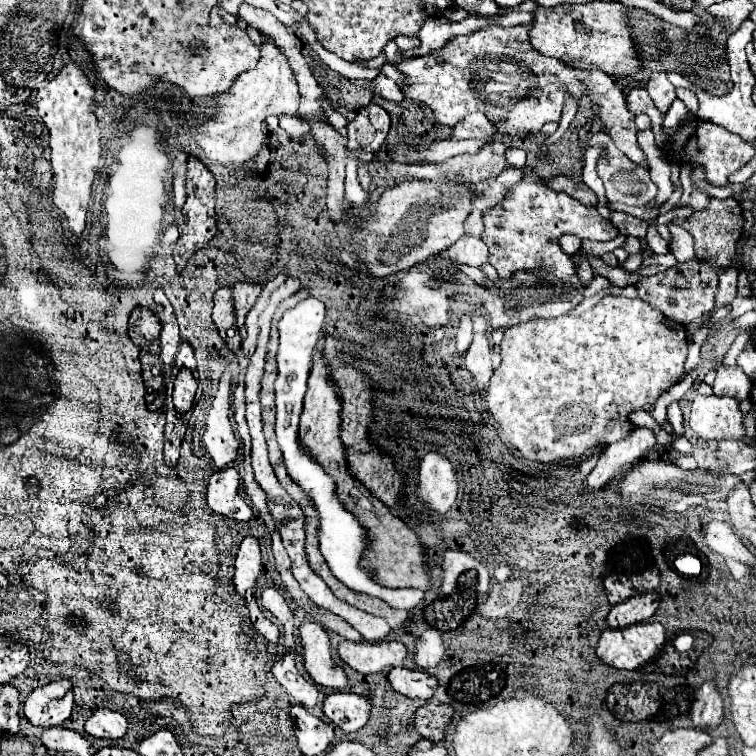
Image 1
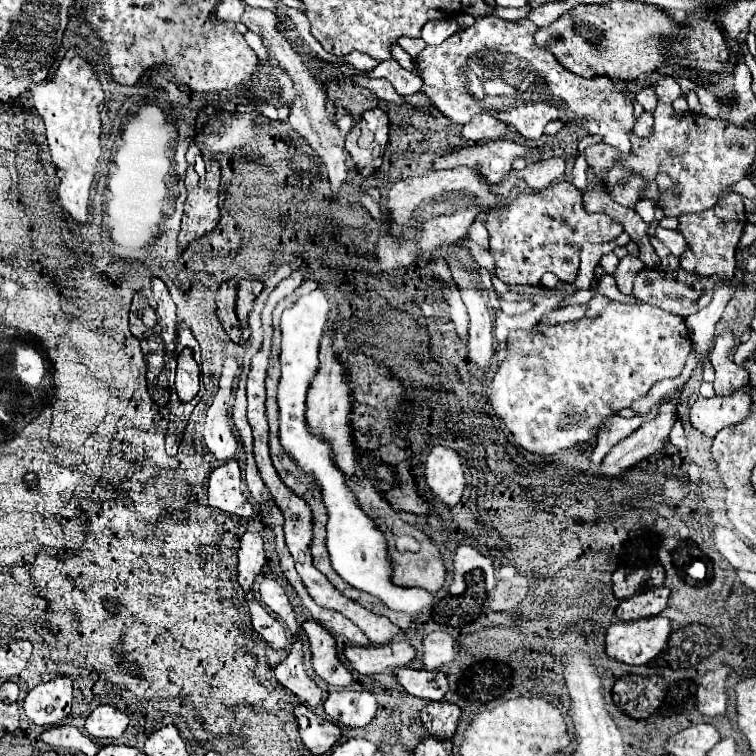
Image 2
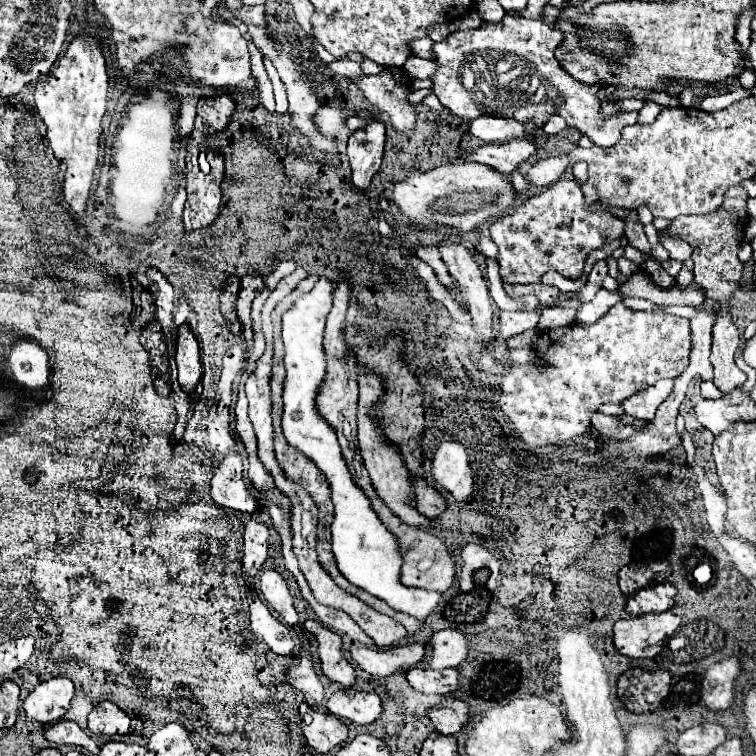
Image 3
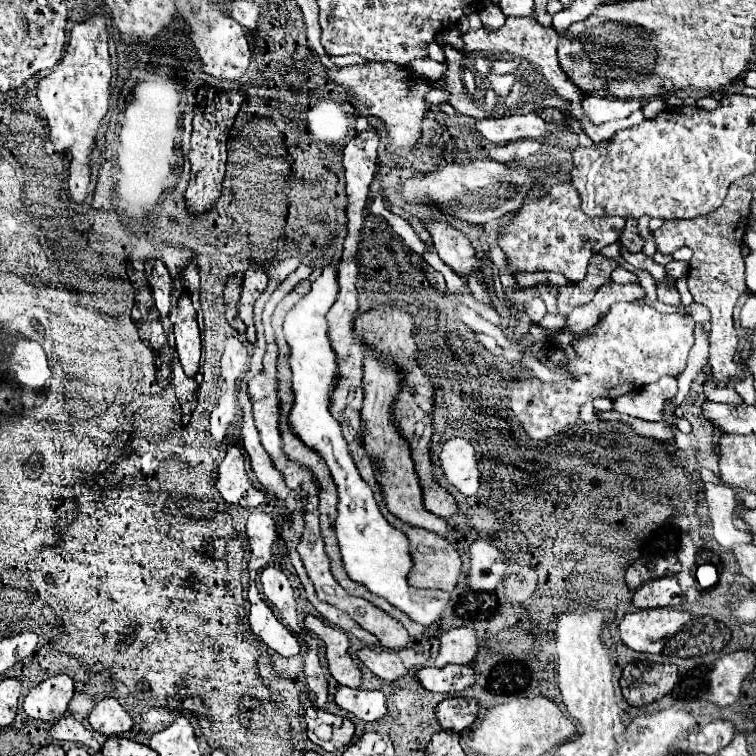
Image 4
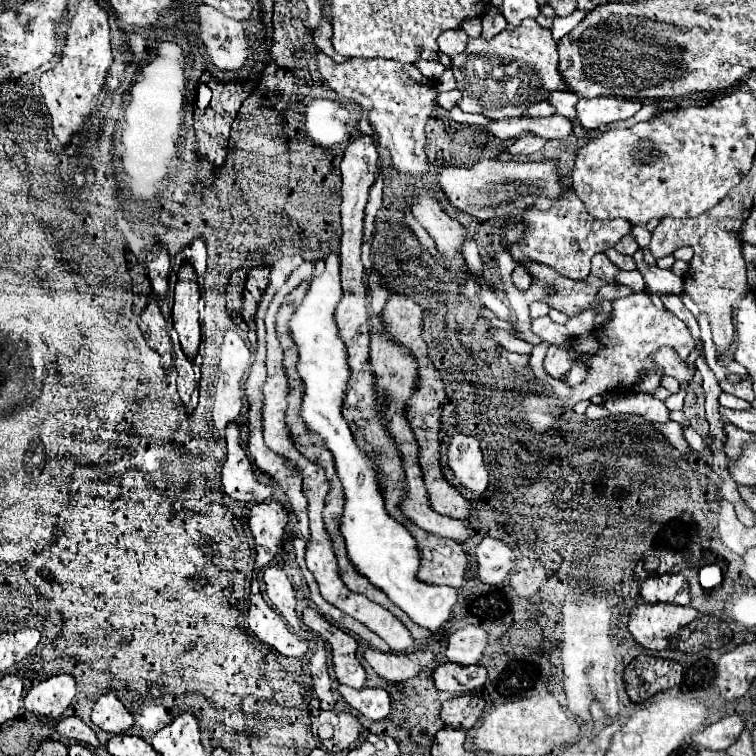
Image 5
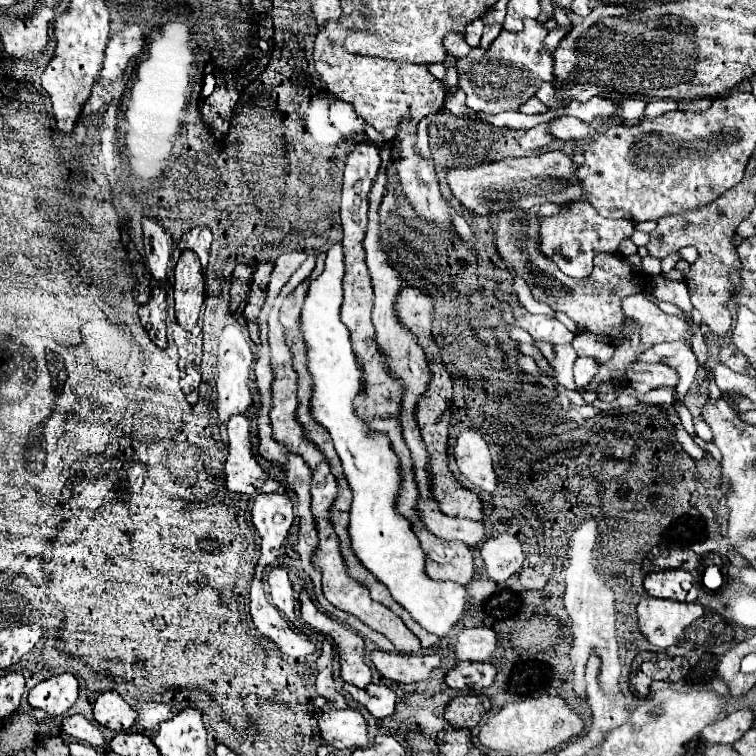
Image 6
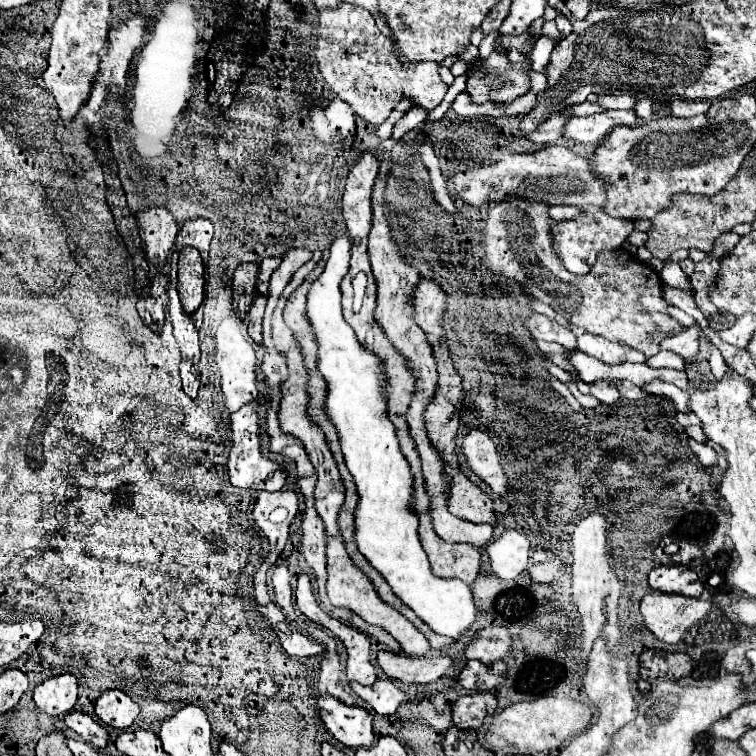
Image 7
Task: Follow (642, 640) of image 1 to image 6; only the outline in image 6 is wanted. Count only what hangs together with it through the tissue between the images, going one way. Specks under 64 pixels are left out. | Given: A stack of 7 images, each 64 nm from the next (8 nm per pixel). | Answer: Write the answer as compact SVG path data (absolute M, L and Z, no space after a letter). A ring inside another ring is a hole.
M642 596L636 606L638 630L650 644L658 648L668 648L676 644L684 628L688 628L704 612L706 608L696 602L688 604Z

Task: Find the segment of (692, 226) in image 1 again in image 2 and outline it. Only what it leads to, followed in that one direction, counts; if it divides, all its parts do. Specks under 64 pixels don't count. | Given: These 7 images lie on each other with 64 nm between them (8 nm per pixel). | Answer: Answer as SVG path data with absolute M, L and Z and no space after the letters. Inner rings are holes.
M728 194L722 200L718 200L718 206L698 212L698 214L686 214L678 218L680 234L690 244L692 252L698 258L698 274L702 276L718 276L724 282L732 280L736 274L736 246L742 236L742 230L746 226L746 212L742 204L740 194Z

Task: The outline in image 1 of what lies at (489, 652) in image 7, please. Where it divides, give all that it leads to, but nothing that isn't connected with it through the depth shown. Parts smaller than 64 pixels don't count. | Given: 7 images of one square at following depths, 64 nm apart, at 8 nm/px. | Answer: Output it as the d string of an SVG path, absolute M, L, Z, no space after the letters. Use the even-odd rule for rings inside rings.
M434 628L422 632L414 642L414 664L422 670L434 668L440 662L440 658L444 658L444 654L446 648L440 640L440 632Z

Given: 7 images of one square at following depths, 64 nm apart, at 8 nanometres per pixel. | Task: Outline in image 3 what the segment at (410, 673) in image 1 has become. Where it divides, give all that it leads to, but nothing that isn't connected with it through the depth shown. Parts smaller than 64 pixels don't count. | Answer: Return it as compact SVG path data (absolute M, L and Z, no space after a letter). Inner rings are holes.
M410 668L406 672L408 684L424 694L452 694L458 688L460 682L460 672L456 668L446 668L446 670L430 670L430 668Z

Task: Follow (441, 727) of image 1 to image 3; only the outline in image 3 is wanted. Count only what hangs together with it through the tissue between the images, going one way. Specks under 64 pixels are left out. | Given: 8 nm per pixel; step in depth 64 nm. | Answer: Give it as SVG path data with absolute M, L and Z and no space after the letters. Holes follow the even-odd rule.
M444 698L440 704L432 706L426 716L440 734L452 736L468 722L468 706L460 698Z

